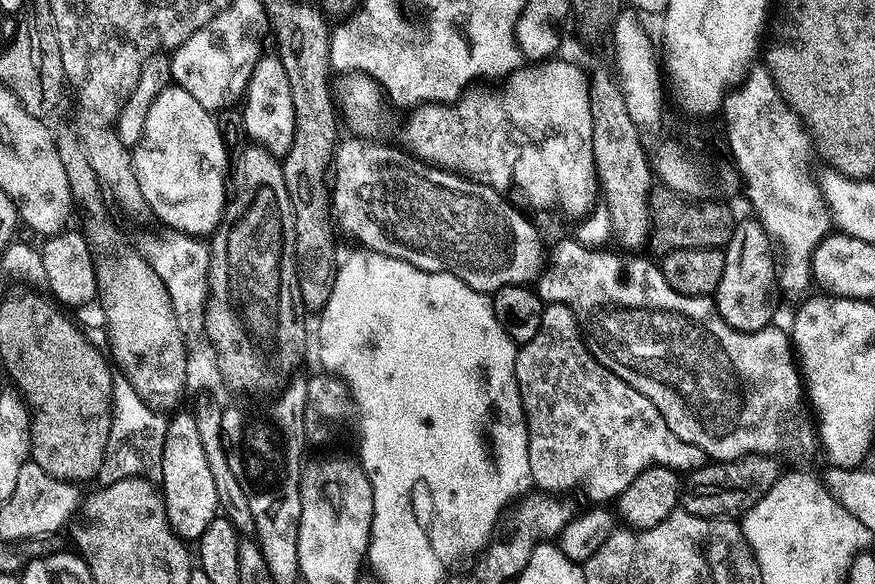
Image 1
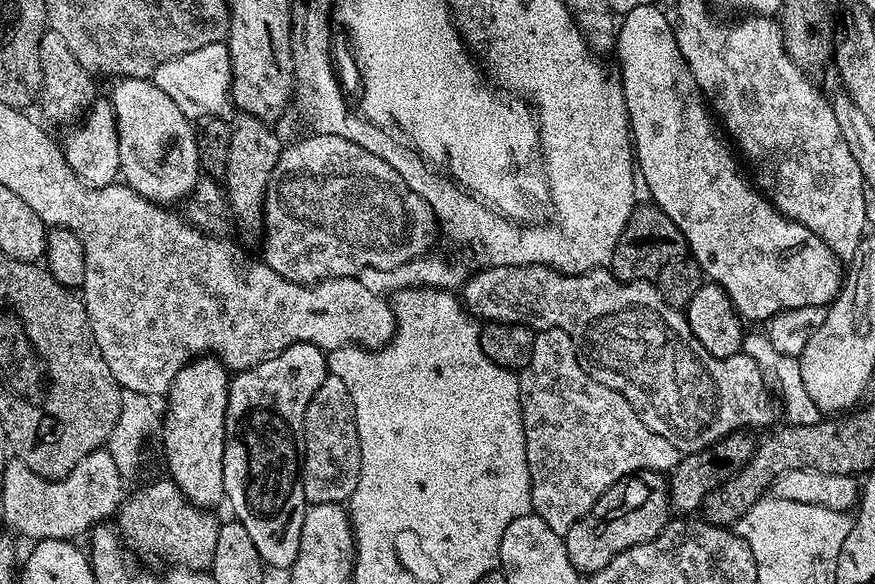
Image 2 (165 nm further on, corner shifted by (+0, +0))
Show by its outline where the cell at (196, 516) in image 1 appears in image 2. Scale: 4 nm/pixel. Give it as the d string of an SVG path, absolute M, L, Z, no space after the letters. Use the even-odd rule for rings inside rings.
M196 358L185 364L168 387L168 413L162 416L164 430L164 460L168 463L167 475L182 490L184 497L197 508L215 509L215 504L224 504L224 475L222 458L224 457L224 439L226 438L226 406L228 405L228 385L230 376L223 367L218 366L212 358Z

